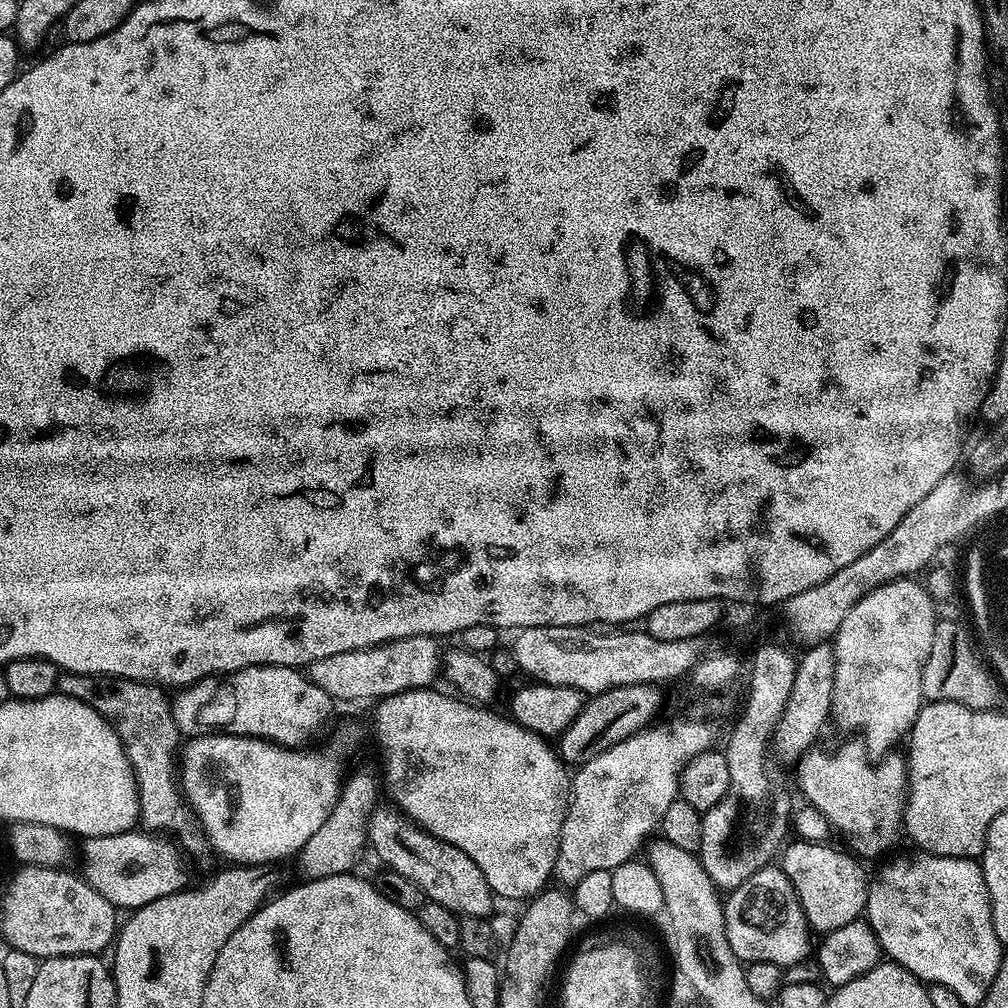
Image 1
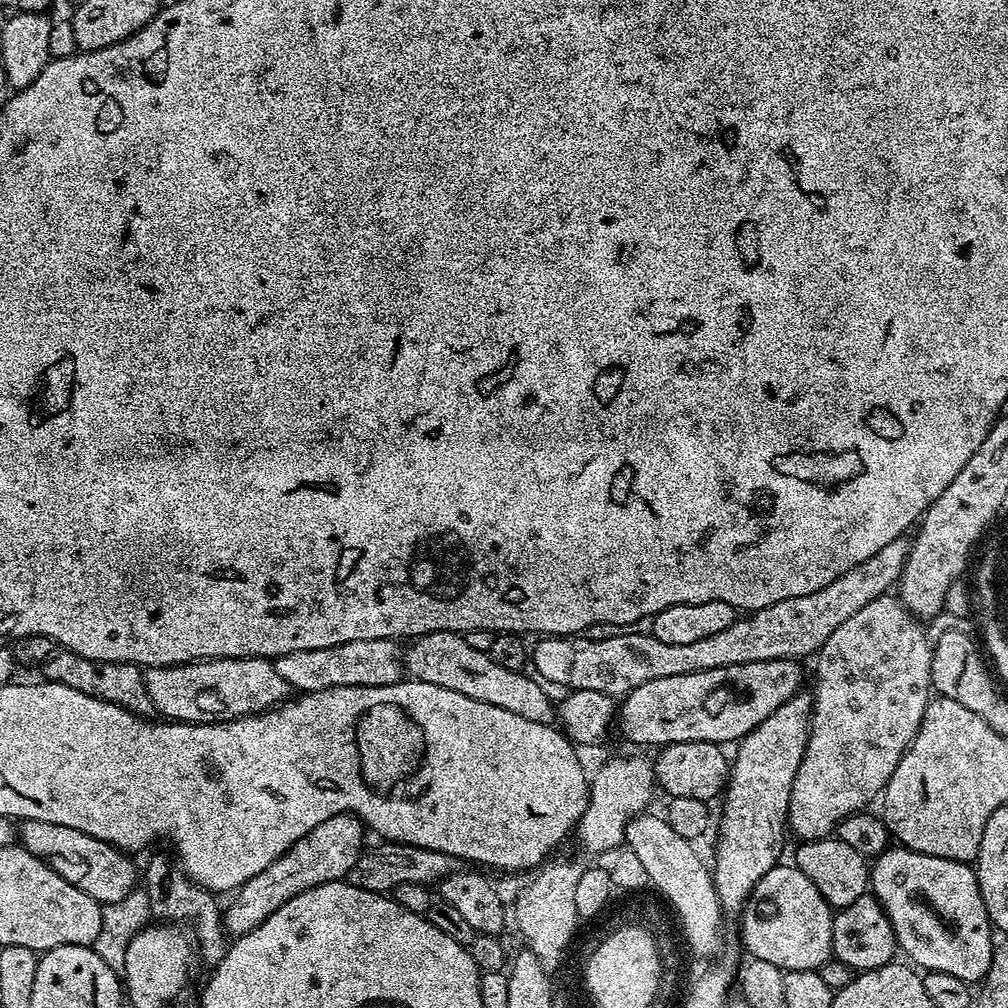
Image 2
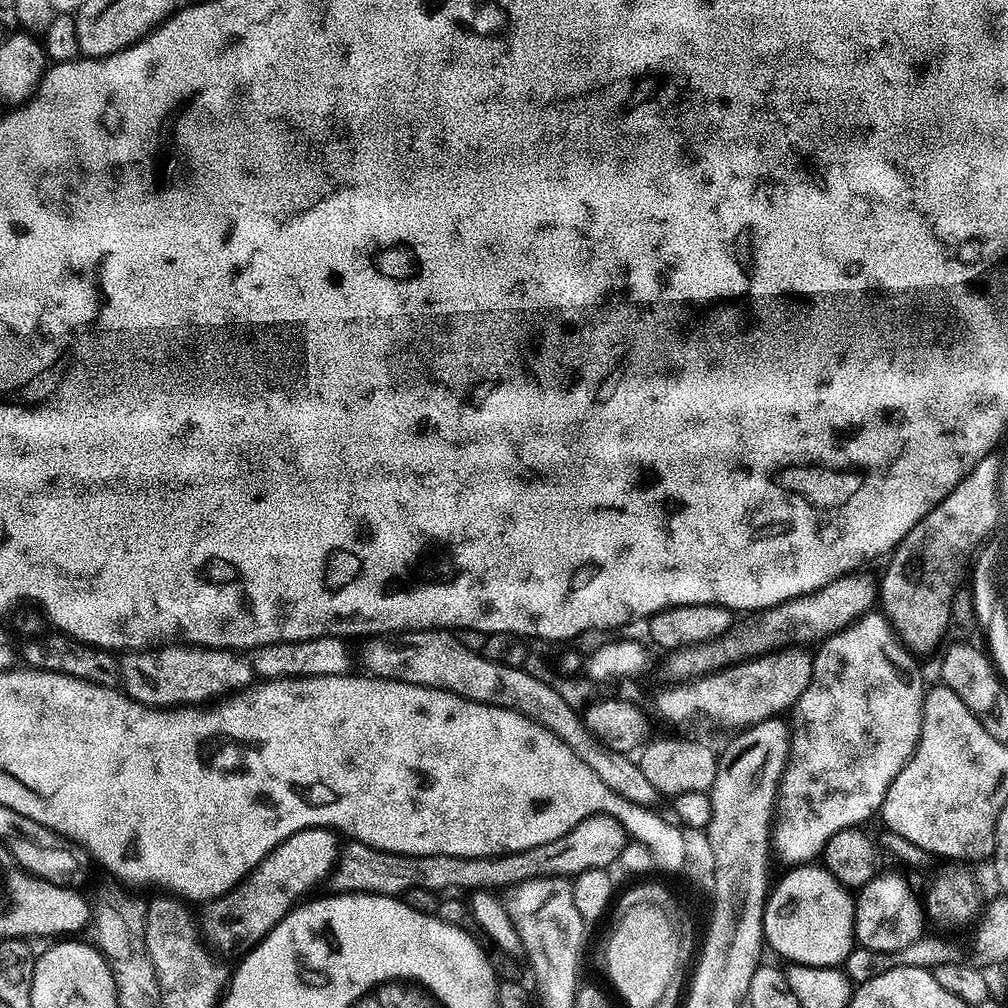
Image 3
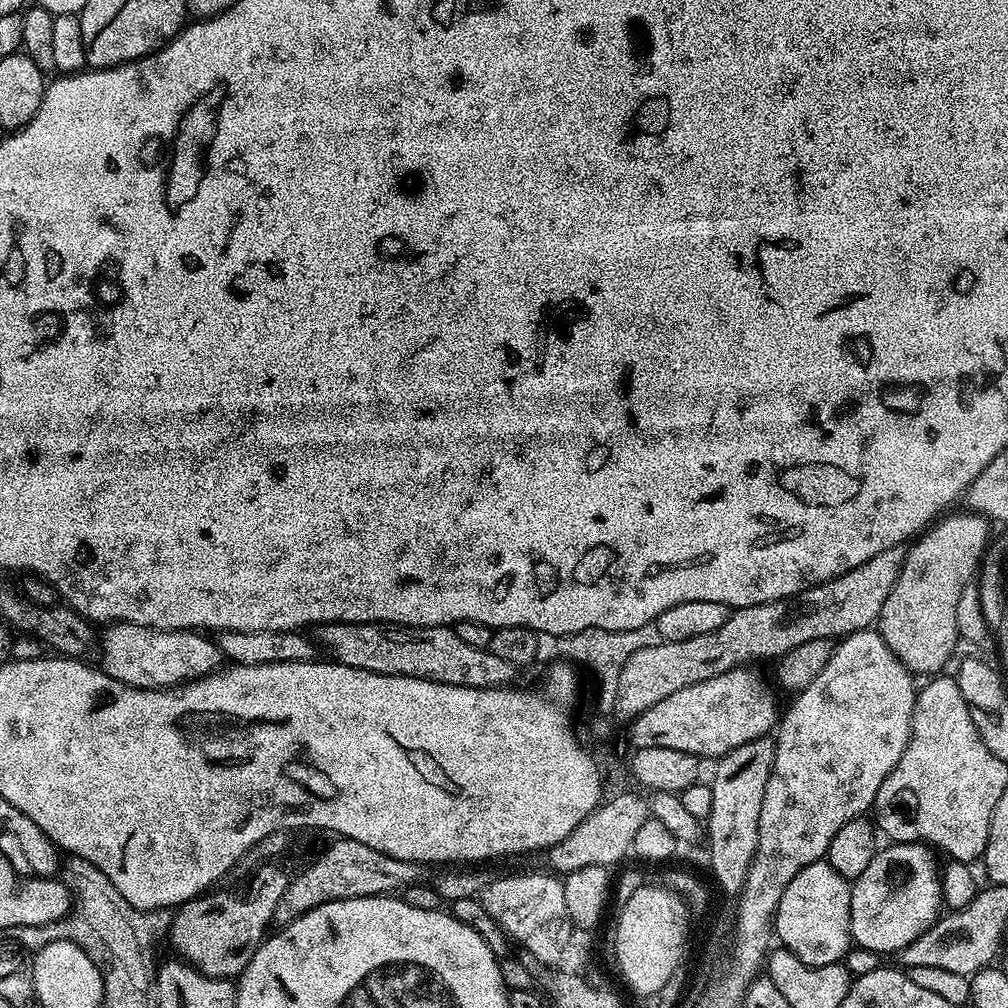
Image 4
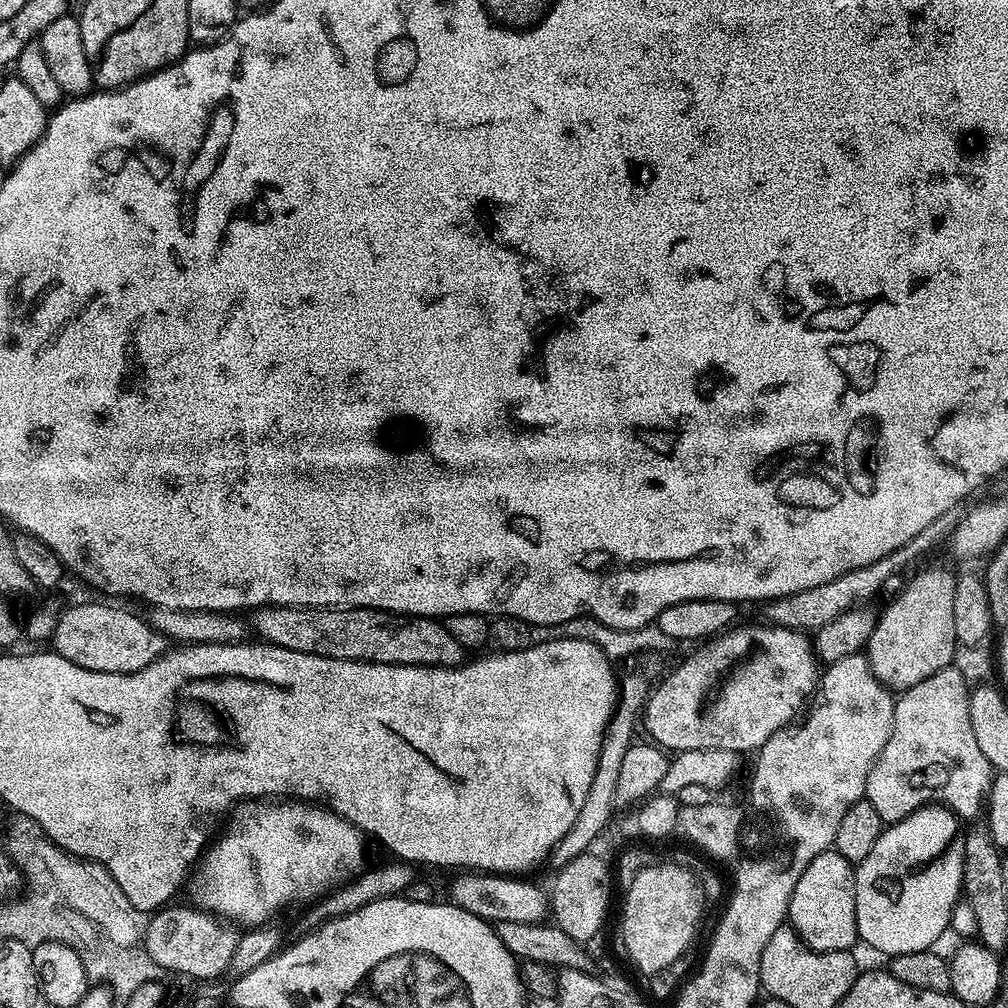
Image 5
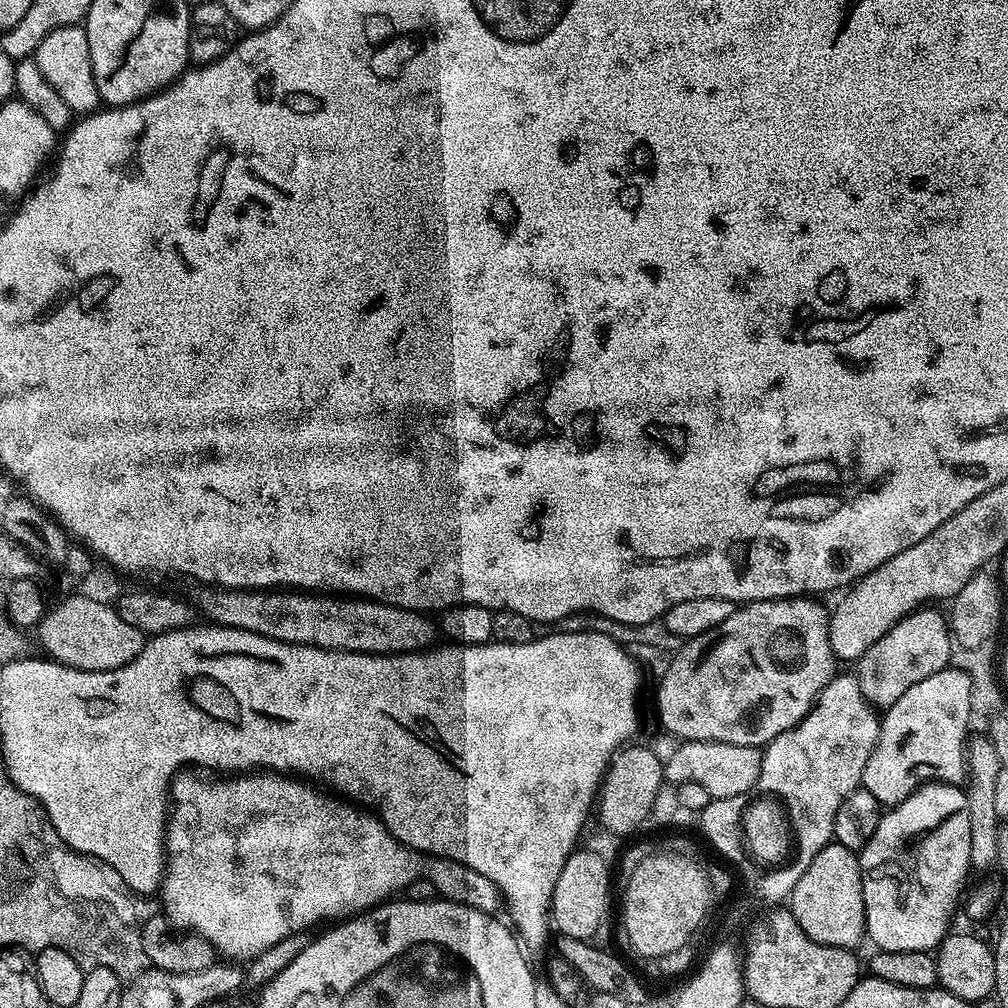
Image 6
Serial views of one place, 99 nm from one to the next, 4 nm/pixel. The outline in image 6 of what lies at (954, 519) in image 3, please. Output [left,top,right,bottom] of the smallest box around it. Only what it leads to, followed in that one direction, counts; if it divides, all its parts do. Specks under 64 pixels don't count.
[858,606,954,710]

